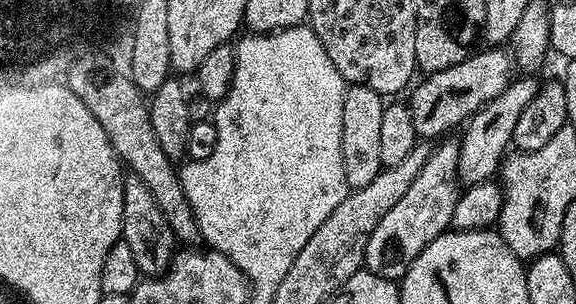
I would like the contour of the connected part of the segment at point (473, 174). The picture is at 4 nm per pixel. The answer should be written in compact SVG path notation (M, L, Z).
M533 77L514 78L487 105L483 105L464 124L465 136L459 139L459 165L457 166L457 178L465 187L473 187L476 183L492 180L498 174L499 168L510 150L515 125L522 115L523 109L527 109L527 101L535 97L539 86L538 80Z

